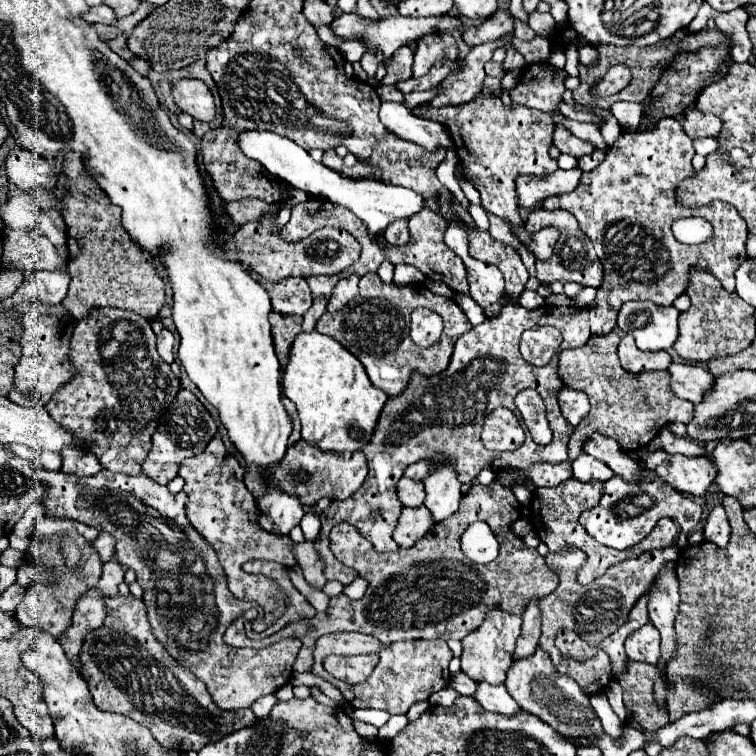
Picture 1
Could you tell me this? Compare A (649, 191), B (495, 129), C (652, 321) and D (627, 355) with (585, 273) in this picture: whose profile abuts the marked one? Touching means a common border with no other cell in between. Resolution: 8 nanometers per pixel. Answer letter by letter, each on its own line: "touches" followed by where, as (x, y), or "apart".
A: touches (584, 233)
B: touches (541, 229)
C: apart
D: apart

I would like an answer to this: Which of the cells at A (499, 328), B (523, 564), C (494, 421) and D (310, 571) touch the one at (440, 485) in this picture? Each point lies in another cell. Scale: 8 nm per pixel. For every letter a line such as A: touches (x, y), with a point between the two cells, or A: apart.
A: touches (452, 467)
B: touches (454, 512)
C: apart
D: apart

